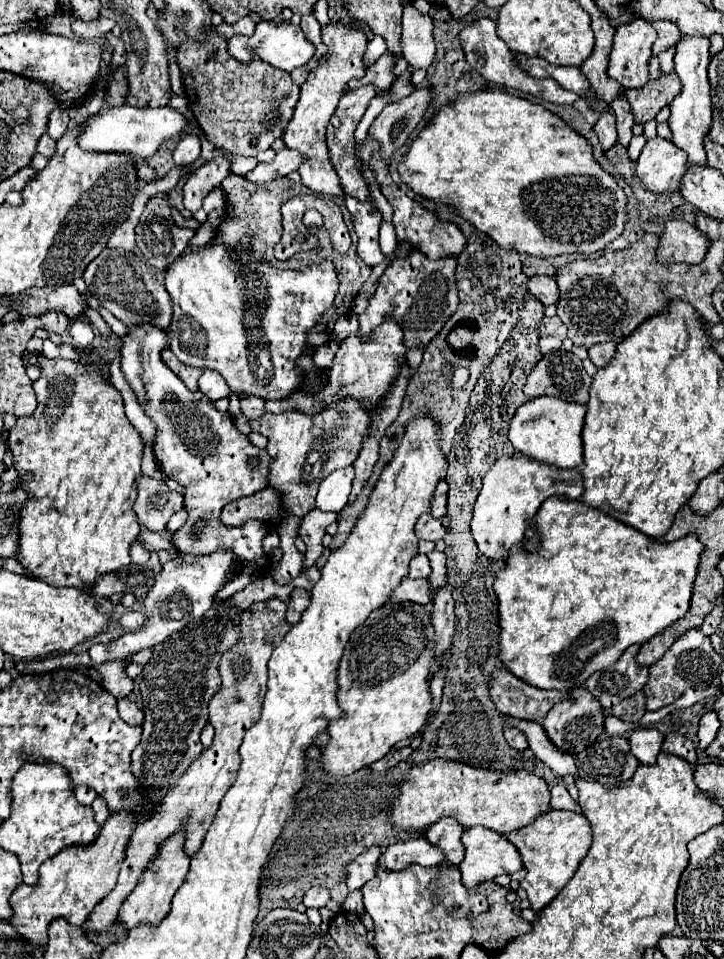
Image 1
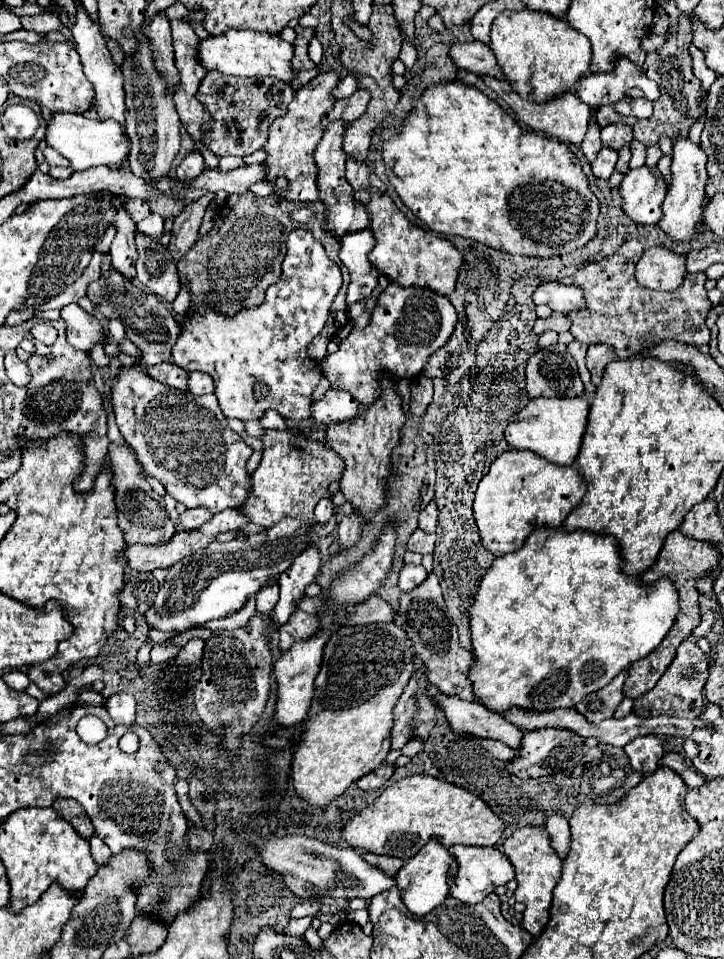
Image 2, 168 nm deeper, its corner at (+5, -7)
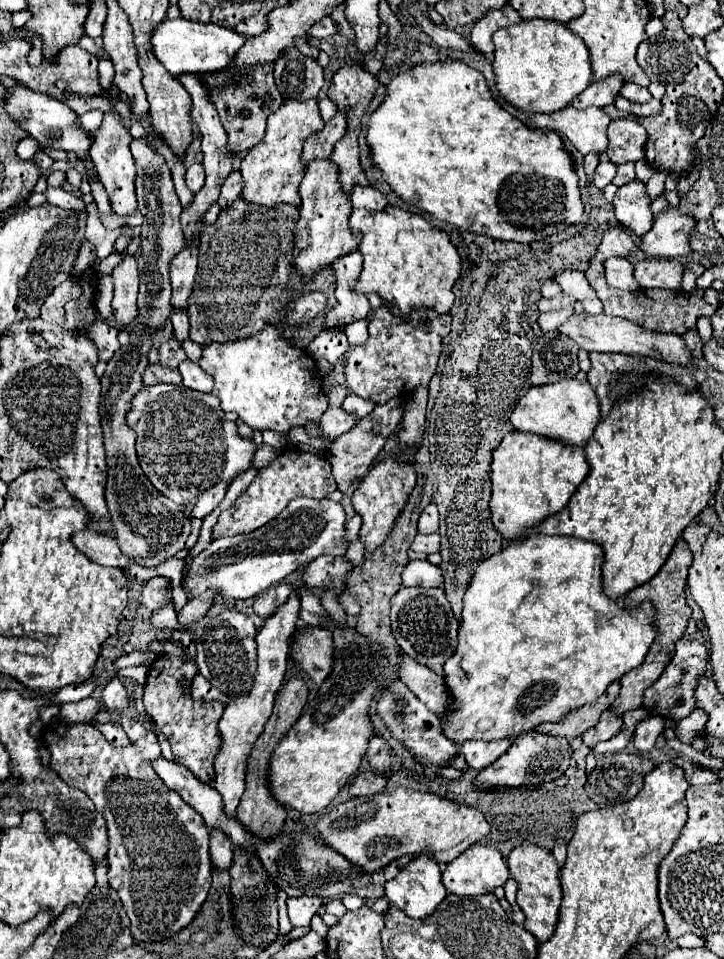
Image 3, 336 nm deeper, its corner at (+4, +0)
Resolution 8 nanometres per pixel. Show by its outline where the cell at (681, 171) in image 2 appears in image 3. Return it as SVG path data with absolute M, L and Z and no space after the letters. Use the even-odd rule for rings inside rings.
M669 208L667 212L655 216L653 228L643 236L639 248L647 258L681 258L689 256L689 232L695 222L689 216L683 216L679 208Z

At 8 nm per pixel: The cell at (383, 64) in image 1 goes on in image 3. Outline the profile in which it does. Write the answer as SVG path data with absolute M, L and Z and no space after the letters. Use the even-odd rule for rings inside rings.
M335 114L331 122L325 124L325 128L317 134L311 136L311 140L307 140L303 144L303 166L309 166L311 158L329 158L331 152L333 152L333 146L335 142L345 134L345 128L347 128L347 122L345 122L345 114Z

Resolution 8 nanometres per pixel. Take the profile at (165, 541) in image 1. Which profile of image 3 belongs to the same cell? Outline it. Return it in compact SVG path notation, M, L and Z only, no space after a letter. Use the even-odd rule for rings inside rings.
M81 530L71 536L73 546L85 554L89 560L101 564L101 566L115 566L115 568L127 568L133 564L127 556L121 554L117 540L109 534L97 534L93 530Z

